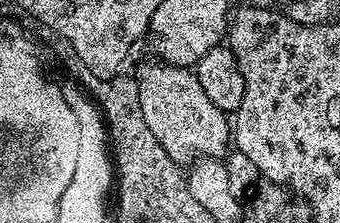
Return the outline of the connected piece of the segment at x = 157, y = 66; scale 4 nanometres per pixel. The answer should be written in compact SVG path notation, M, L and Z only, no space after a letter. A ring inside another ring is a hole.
M153 61L144 63L136 75L140 112L144 112L144 121L152 136L160 140L164 152L182 168L199 158L225 159L232 146L232 122L227 111L216 108L216 104L208 100L193 69Z

